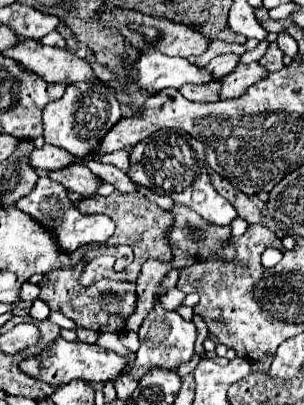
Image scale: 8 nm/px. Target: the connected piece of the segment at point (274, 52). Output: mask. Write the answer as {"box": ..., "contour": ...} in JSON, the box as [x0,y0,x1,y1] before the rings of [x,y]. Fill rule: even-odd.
{"box":[260,42,284,74],"contour":[[[270,42],[268,44],[268,50],[266,50],[266,54],[260,58],[260,66],[264,66],[264,70],[268,72],[268,74],[272,74],[272,72],[276,72],[276,70],[280,70],[284,64],[282,64],[282,58],[284,58],[284,52],[280,50],[280,46],[276,44],[276,42]]]}

